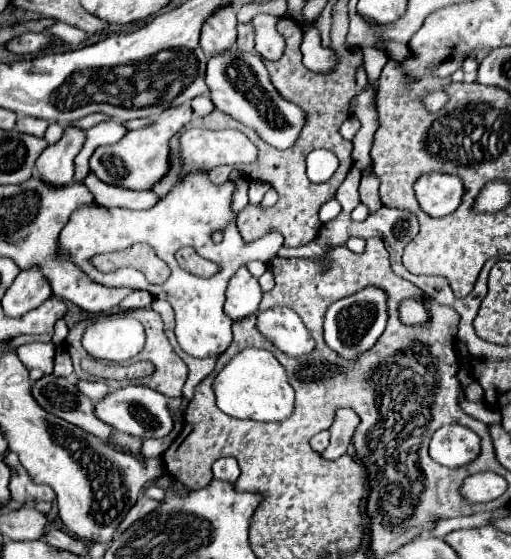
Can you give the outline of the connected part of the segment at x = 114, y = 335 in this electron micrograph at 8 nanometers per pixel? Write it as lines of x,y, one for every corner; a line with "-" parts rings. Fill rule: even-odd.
115,314
91,324
85,330
83,346
95,360
127,362
143,350
145,340
145,330
139,321

